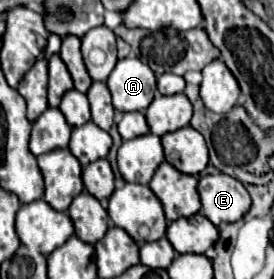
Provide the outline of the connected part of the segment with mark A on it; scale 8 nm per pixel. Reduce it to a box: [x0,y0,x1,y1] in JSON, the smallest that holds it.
[106,58,156,112]

